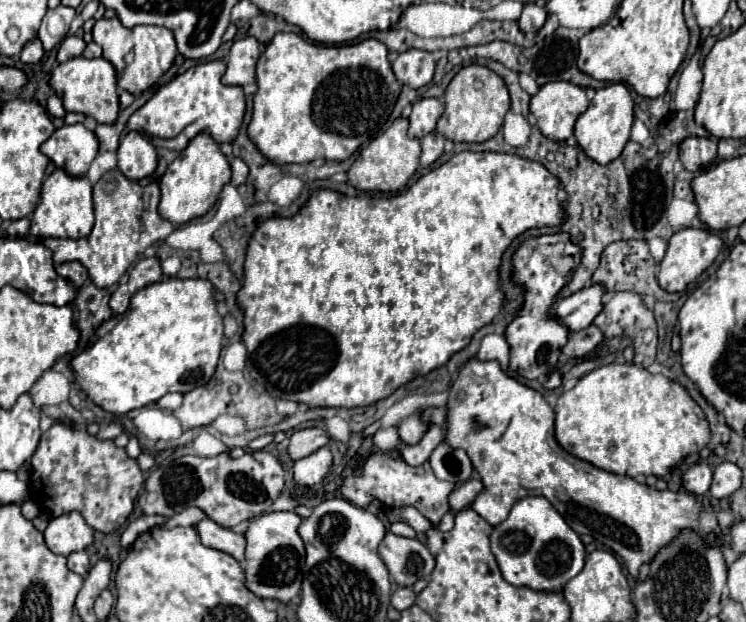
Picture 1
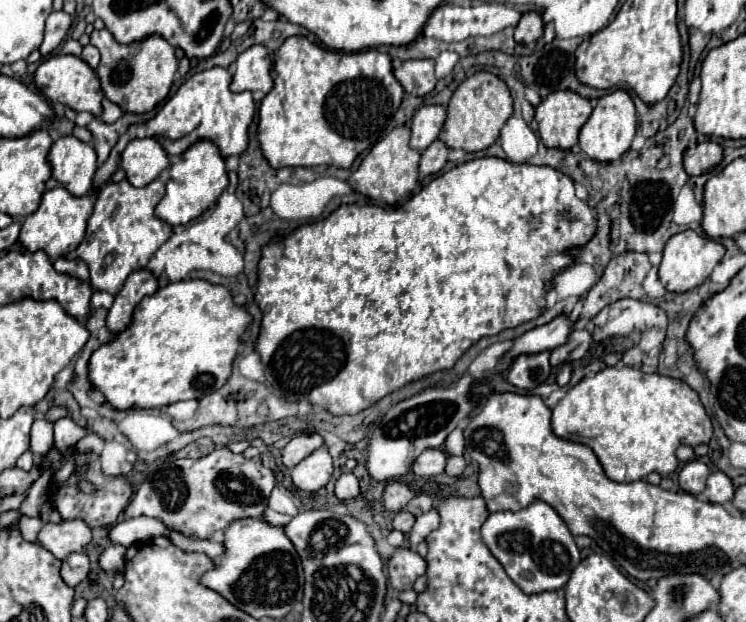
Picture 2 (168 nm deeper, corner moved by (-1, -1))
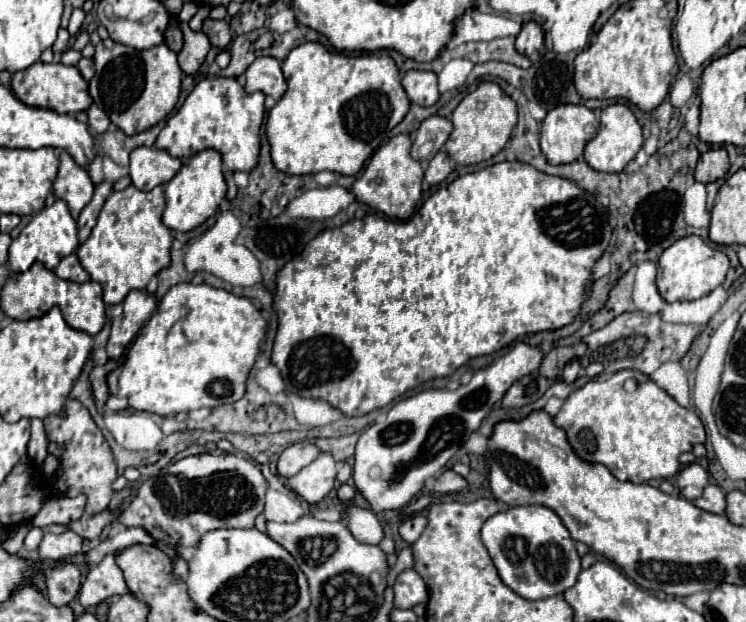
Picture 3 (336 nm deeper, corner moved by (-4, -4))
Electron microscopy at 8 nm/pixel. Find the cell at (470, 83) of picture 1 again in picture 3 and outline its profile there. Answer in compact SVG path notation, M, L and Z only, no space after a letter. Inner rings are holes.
M480 82L478 88L464 96L452 112L454 130L446 140L446 152L458 164L478 164L492 158L506 146L512 128L516 126L516 114L518 106L514 104L514 100L510 100L510 96L506 96L506 92L502 92L496 82Z

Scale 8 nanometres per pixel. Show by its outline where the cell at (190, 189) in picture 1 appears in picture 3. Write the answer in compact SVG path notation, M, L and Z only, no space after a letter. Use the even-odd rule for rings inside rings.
M202 150L182 164L178 174L164 186L166 188L166 210L162 214L164 226L176 232L188 232L212 214L216 214L220 202L226 196L226 180L222 174L222 156L214 150Z

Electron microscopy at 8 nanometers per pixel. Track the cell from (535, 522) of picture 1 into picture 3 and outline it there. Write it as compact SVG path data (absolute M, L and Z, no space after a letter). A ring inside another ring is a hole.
M516 506L516 508L510 508L508 512L494 514L482 526L482 542L488 548L502 582L510 586L516 594L528 600L540 600L540 598L566 592L570 586L576 584L576 578L582 570L580 556L576 552L576 546L574 546L574 540L570 538L568 528L562 524L560 516L546 506Z

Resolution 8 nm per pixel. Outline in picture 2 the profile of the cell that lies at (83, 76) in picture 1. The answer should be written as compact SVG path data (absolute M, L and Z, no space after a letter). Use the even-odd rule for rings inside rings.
M75 55L51 57L37 67L33 81L37 89L43 91L45 97L51 99L53 103L61 103L65 107L71 107L73 111L87 111L87 113L93 113L95 117L101 115L103 93L99 89L99 79L95 77L91 67L81 57L75 57Z

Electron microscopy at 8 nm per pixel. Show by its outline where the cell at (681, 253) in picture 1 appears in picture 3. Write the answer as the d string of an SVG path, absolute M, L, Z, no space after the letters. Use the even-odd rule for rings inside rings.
M686 236L686 238L676 240L660 256L656 284L660 286L666 302L698 300L724 282L728 268L730 268L730 264L728 264L728 256L724 252L710 248L700 236Z

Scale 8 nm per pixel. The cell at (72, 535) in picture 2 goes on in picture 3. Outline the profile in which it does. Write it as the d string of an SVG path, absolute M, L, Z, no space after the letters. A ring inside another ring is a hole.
M66 530L62 534L52 534L52 532L46 532L42 542L40 542L40 548L38 548L38 554L42 560L62 560L62 558L68 558L68 556L76 556L80 554L84 548L82 544L82 536L78 536L76 532L72 530Z

